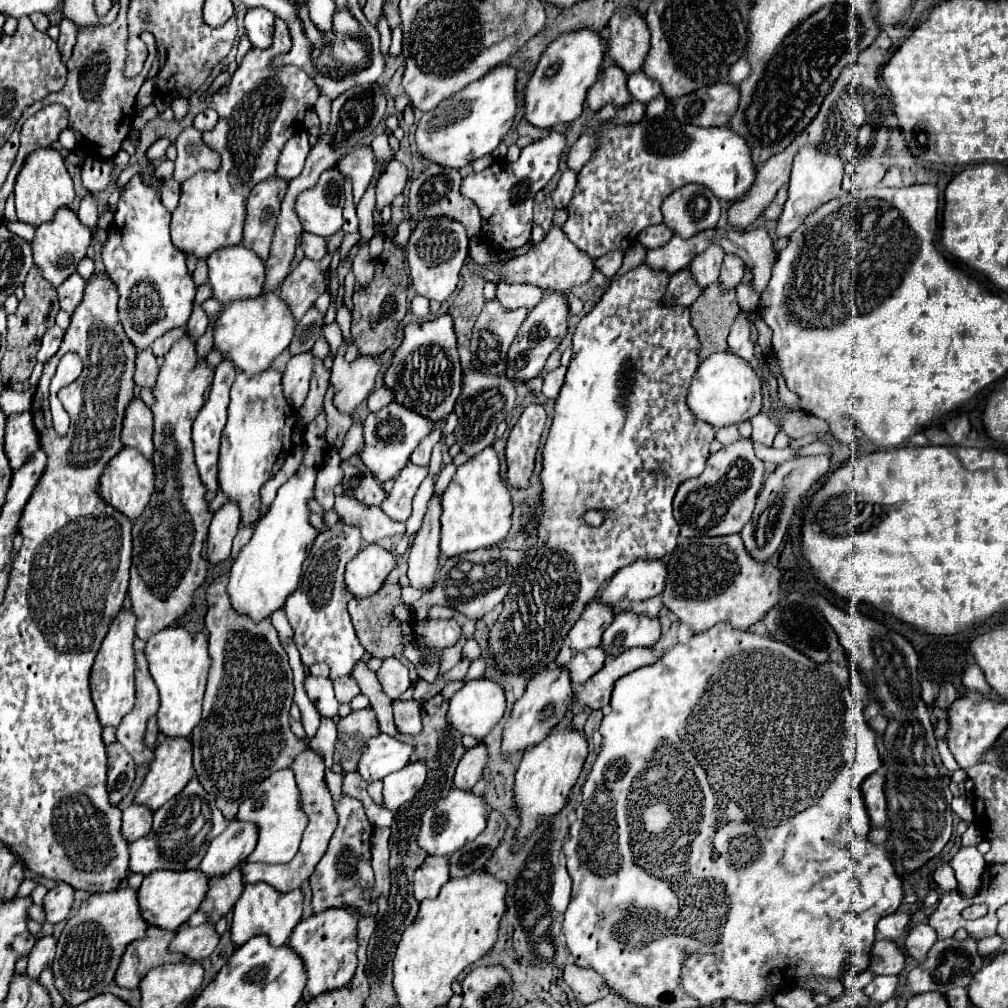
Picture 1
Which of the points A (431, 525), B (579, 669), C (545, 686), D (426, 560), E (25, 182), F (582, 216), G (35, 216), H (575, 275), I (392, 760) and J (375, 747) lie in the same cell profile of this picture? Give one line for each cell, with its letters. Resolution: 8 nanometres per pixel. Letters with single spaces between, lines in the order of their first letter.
A D
B
C
E G
F
H
I J

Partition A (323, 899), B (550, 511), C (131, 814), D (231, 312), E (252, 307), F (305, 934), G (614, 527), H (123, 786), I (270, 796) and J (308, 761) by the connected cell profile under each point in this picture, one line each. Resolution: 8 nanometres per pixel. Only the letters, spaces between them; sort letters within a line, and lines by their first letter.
A
B G
C
D E
F
H
I
J

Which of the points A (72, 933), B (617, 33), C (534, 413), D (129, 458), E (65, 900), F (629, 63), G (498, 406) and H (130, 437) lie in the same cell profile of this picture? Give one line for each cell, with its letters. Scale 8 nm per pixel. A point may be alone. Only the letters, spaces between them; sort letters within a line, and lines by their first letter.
A
B F
C
D
E
G
H

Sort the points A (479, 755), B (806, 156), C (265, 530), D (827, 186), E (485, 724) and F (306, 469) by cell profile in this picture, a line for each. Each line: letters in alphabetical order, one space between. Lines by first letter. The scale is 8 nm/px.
A
B D
C F
E

